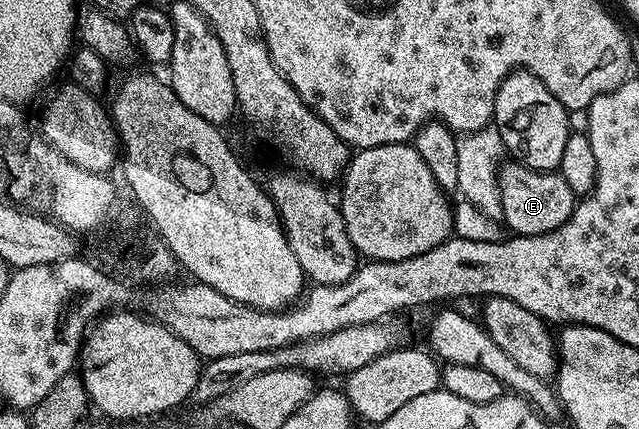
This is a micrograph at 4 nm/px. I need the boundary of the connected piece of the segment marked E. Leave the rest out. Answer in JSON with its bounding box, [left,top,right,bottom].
[499,161,576,235]

